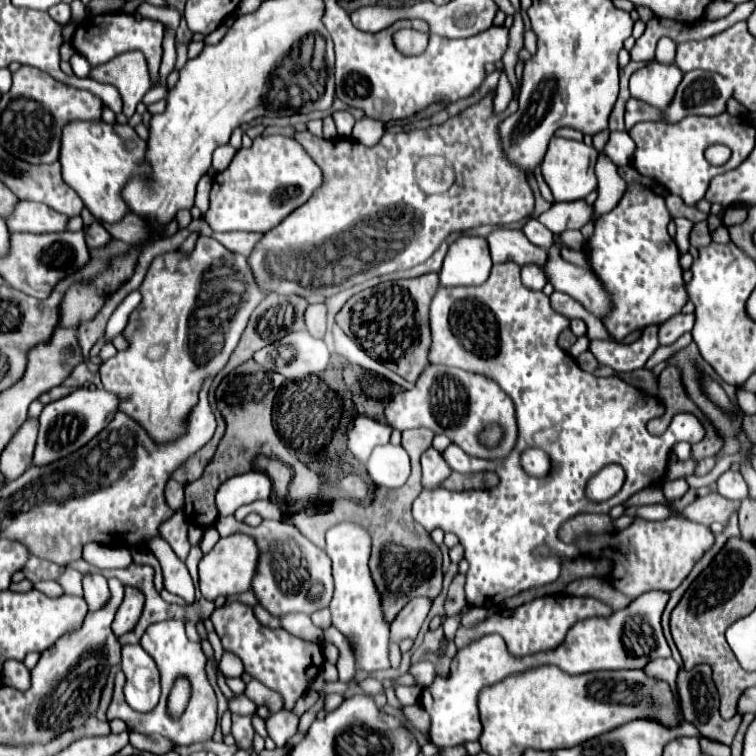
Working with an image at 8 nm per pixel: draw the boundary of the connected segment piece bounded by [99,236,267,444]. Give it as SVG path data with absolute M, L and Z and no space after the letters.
M199 236L195 248L189 254L175 250L157 256L149 266L139 292L141 302L129 314L127 326L121 332L127 340L127 348L105 360L99 374L105 390L123 400L119 410L139 420L139 424L151 432L151 438L157 444L163 444L163 440L175 440L175 436L183 436L183 420L187 420L191 414L191 406L197 404L203 380L217 374L227 364L251 312L267 294L255 284L247 256L227 250L221 242L209 236Z

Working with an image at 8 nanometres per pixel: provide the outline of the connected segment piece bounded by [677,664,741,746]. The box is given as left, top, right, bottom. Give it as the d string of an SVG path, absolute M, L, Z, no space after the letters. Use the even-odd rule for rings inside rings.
M699 664L693 670L681 670L679 678L677 678L677 688L679 688L679 696L681 696L683 718L691 720L699 728L701 736L729 746L739 724L741 724L741 716L735 714L731 720L723 720L719 716L719 696L717 696L717 688L713 684L713 678L711 678L711 668L707 664Z

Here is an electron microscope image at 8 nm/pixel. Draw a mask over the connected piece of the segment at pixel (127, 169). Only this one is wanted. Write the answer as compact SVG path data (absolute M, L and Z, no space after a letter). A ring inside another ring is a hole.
M71 120L63 128L63 140L59 150L59 164L65 184L69 184L83 204L97 220L119 222L129 212L121 198L121 188L133 176L149 176L147 164L141 164L145 156L145 142L127 124L107 124L105 120Z

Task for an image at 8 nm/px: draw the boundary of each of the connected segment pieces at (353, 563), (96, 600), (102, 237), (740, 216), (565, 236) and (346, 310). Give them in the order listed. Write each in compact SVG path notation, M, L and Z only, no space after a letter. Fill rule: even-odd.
M339 522L327 530L325 552L333 562L333 578L335 578L335 594L331 600L333 626L337 626L345 636L353 638L355 654L357 654L357 671L376 673L378 677L374 674L374 678L382 683L383 674L379 673L391 668L389 660L390 623L383 616L383 610L379 604L379 592L369 572L371 536L361 524Z
M87 574L83 578L83 590L85 590L85 602L91 612L103 608L103 604L107 604L107 596L111 596L107 580L101 574Z
M93 222L91 226L87 226L85 228L85 242L87 242L87 246L103 246L103 244L107 244L111 240L111 236L109 236L109 232L99 224L99 222Z
M735 204L735 206L729 206L723 214L723 224L725 226L733 226L733 224L739 224L747 218L747 206L745 204Z
M566 230L559 235L560 242L575 250L582 250L586 240L579 230Z
M435 272L417 278L403 278L395 282L381 282L351 296L345 306L335 314L335 322L351 336L371 358L385 364L389 370L415 382L421 370L429 364L427 352L429 336L429 302L439 286Z

